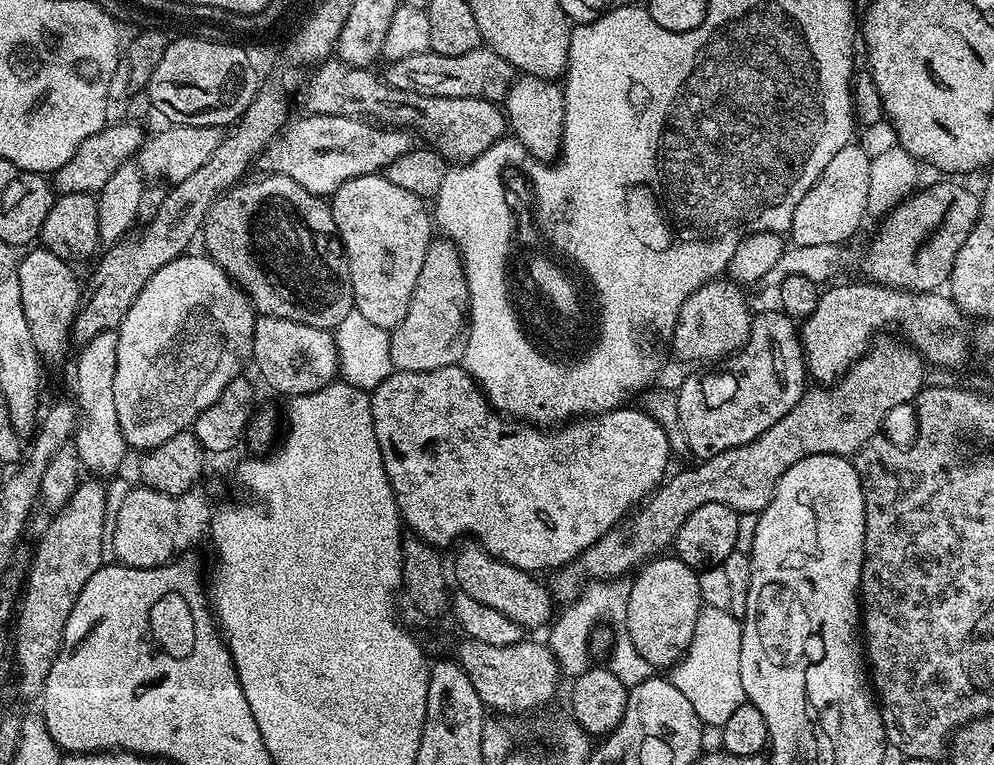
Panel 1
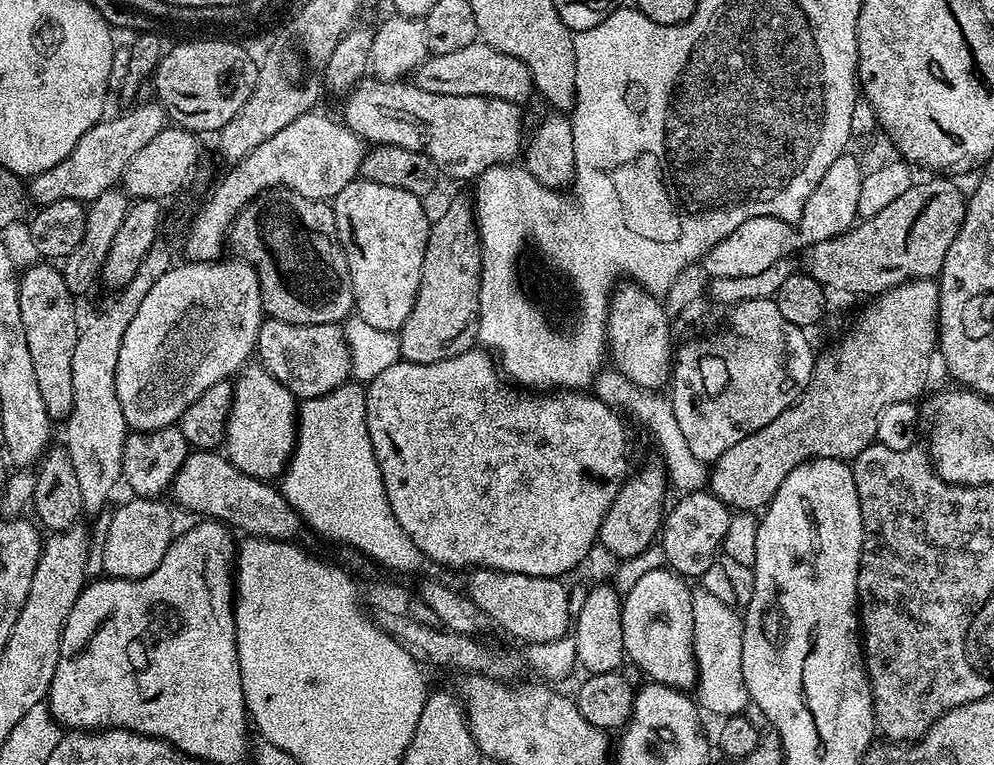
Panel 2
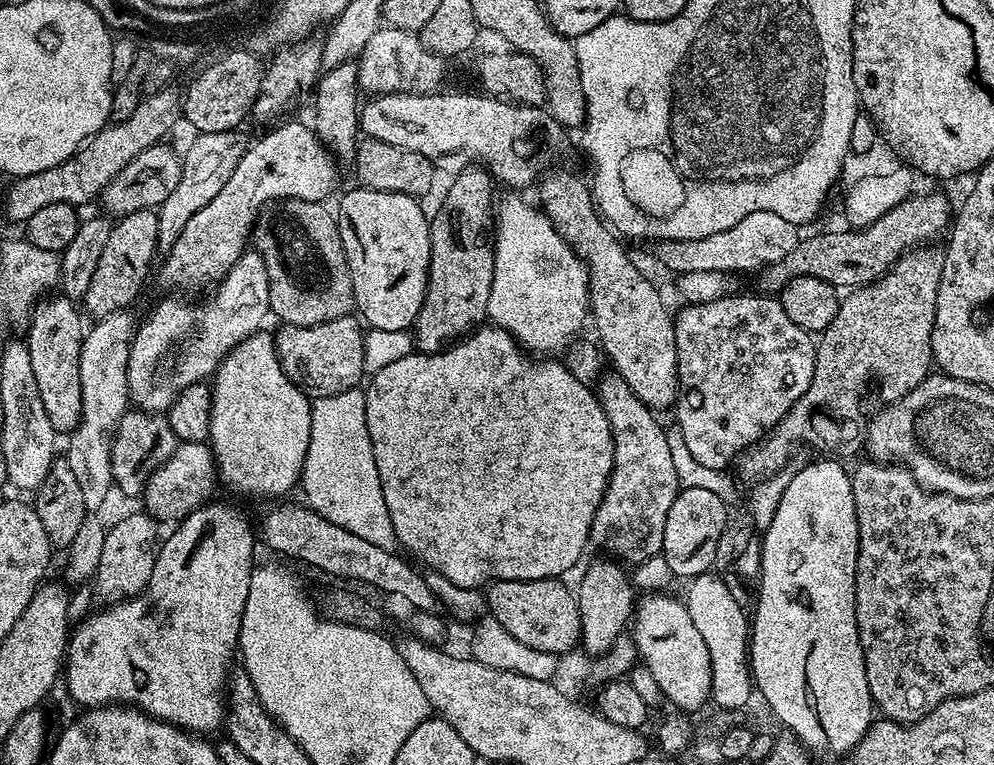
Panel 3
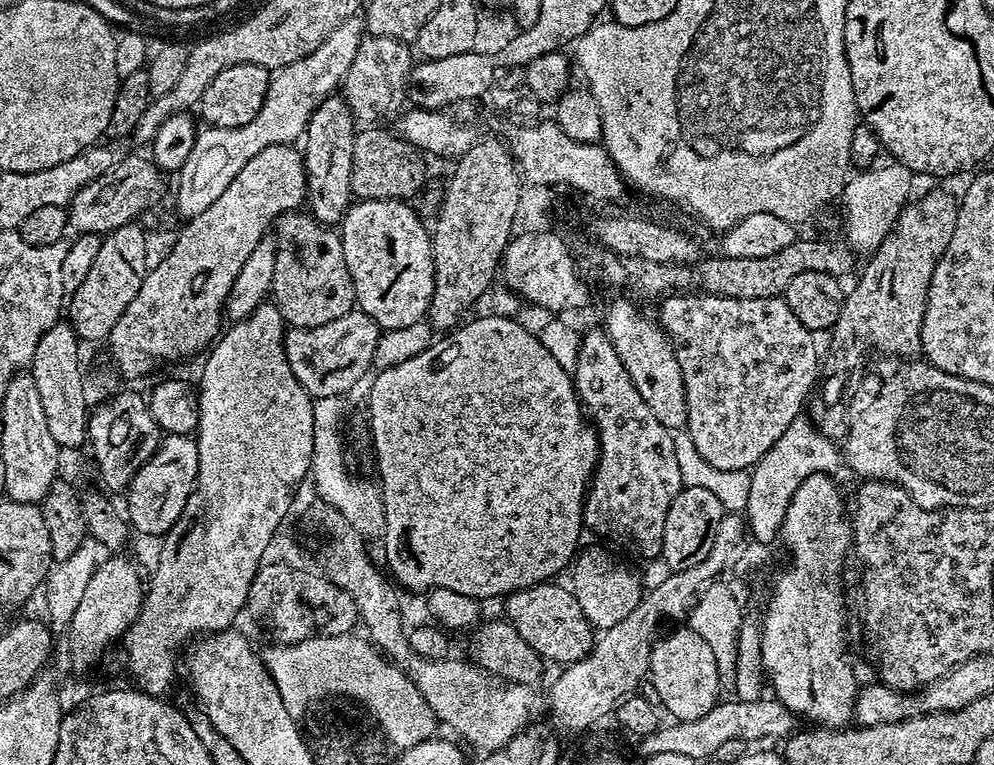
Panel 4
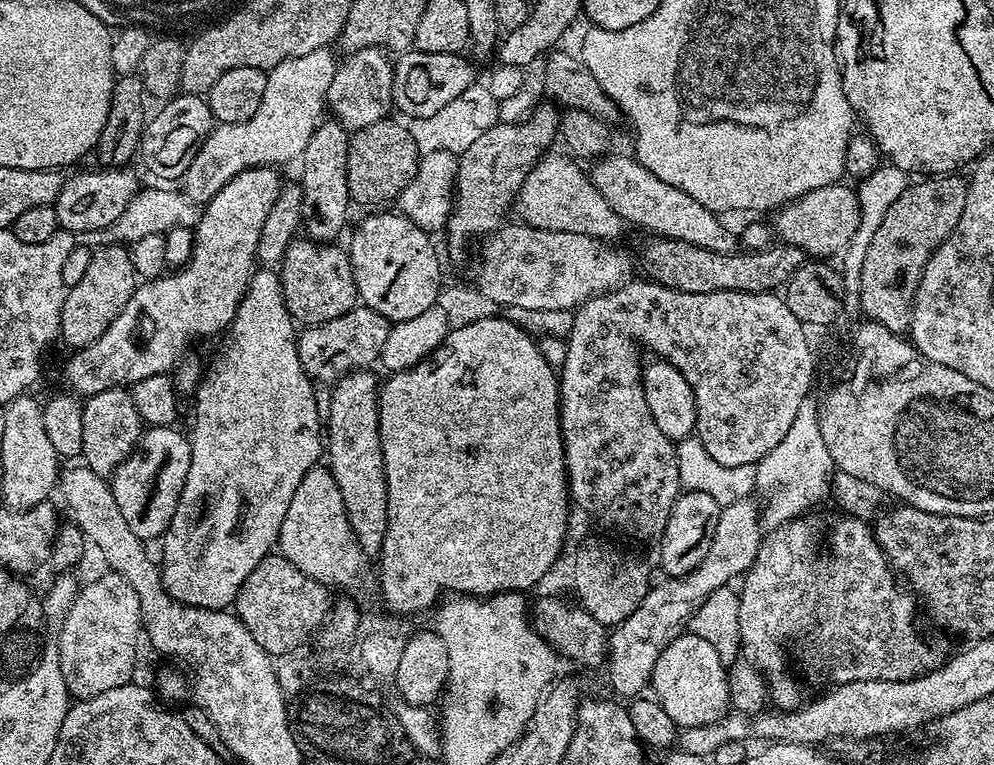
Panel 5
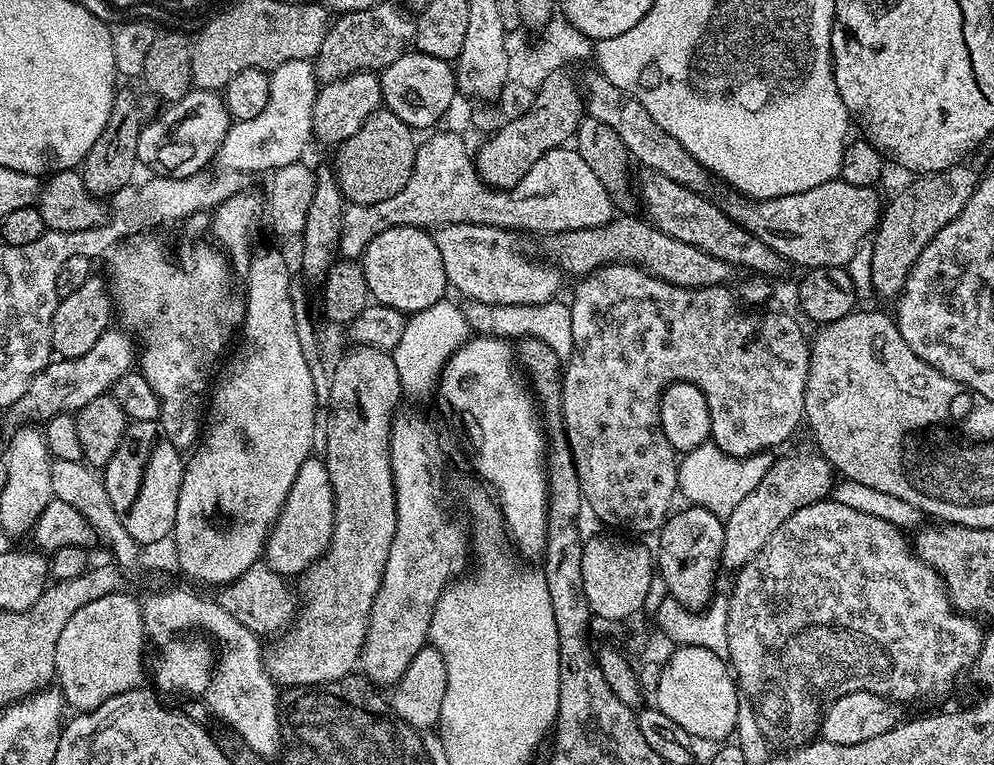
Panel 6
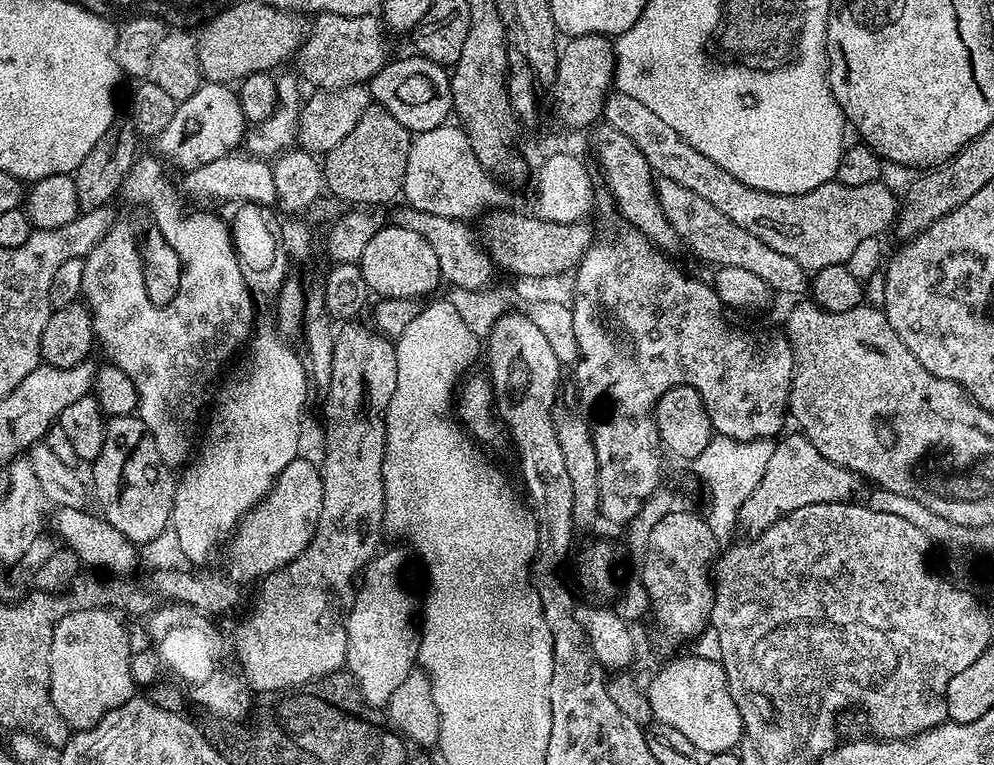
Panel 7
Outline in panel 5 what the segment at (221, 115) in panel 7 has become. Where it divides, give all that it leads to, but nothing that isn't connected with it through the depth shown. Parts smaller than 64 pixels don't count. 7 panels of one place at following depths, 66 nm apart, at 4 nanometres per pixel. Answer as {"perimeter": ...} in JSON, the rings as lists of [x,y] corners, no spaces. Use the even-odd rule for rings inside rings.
{"perimeter":[[[197,93],[178,94],[159,108],[162,109],[145,123],[138,156],[152,175],[162,179],[159,181],[174,182],[189,168],[203,138],[212,131],[214,121],[207,101]]]}

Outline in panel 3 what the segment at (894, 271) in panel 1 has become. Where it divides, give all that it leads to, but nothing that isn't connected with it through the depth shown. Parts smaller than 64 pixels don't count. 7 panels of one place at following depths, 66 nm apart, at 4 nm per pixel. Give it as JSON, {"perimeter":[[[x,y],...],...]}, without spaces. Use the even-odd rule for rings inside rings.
{"perimeter":[[[928,192],[925,196],[919,196],[919,194],[909,196],[898,206],[894,206],[894,210],[890,210],[885,216],[878,218],[876,222],[865,228],[847,230],[848,232],[820,232],[817,236],[805,235],[796,243],[794,250],[790,250],[790,254],[786,254],[786,258],[782,258],[780,262],[774,262],[759,270],[759,291],[764,294],[779,294],[786,286],[786,282],[790,282],[790,278],[802,278],[803,276],[822,278],[822,282],[831,284],[837,290],[861,288],[864,284],[874,282],[888,273],[888,269],[891,268],[896,259],[903,256],[905,252],[935,241],[932,239],[943,228],[945,231],[949,227],[953,216],[954,208],[948,205],[948,200],[942,193]]]}

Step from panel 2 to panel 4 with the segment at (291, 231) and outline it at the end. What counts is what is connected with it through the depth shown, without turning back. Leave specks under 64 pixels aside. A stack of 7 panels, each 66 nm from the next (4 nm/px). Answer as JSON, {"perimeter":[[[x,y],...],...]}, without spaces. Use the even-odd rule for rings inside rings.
{"perimeter":[[[295,211],[286,212],[274,224],[276,257],[274,258],[274,278],[270,296],[276,309],[282,314],[285,325],[293,328],[326,326],[326,322],[334,322],[334,318],[342,318],[342,314],[356,308],[354,282],[346,266],[346,254],[342,250],[339,235],[329,225],[320,223],[309,214],[296,215],[300,214]]]}

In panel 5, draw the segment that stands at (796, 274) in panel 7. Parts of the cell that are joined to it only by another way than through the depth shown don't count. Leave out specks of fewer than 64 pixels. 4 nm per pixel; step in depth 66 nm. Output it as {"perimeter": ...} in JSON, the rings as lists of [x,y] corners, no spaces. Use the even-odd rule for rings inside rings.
{"perimeter":[[[605,154],[591,165],[590,175],[594,186],[614,206],[614,210],[624,219],[625,225],[637,224],[645,228],[648,234],[666,240],[678,242],[690,242],[690,246],[702,246],[702,250],[714,250],[718,254],[737,251],[738,236],[731,232],[723,224],[717,213],[711,212],[702,202],[690,198],[678,186],[670,186],[658,178],[646,166],[642,166],[639,160],[628,156],[612,156]]]}

